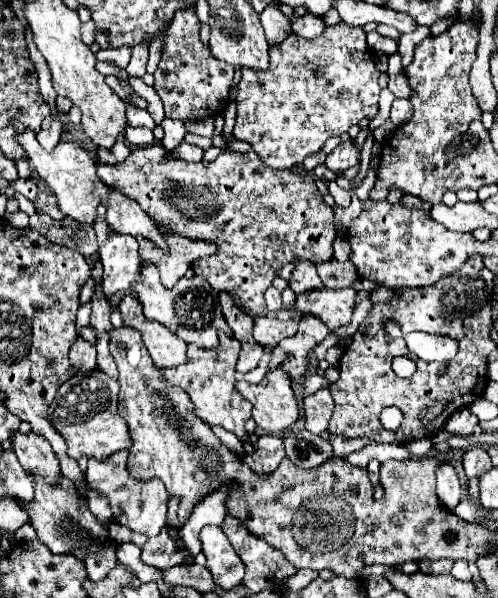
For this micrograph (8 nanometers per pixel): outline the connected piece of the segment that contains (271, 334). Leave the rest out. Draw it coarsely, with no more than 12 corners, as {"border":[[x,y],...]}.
{"border":[[270,314],[254,318],[254,338],[264,348],[294,336],[294,320],[278,322]]}

